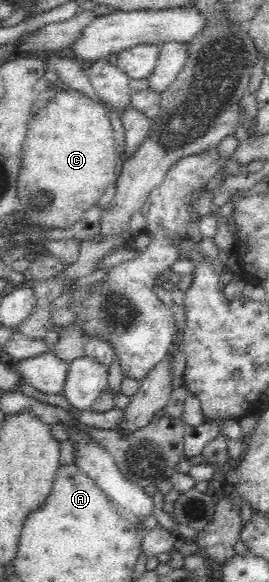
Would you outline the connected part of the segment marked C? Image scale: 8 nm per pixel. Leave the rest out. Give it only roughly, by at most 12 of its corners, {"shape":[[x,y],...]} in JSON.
{"shape":[[57,87],[28,121],[19,216],[68,229],[116,182],[105,106]]}

